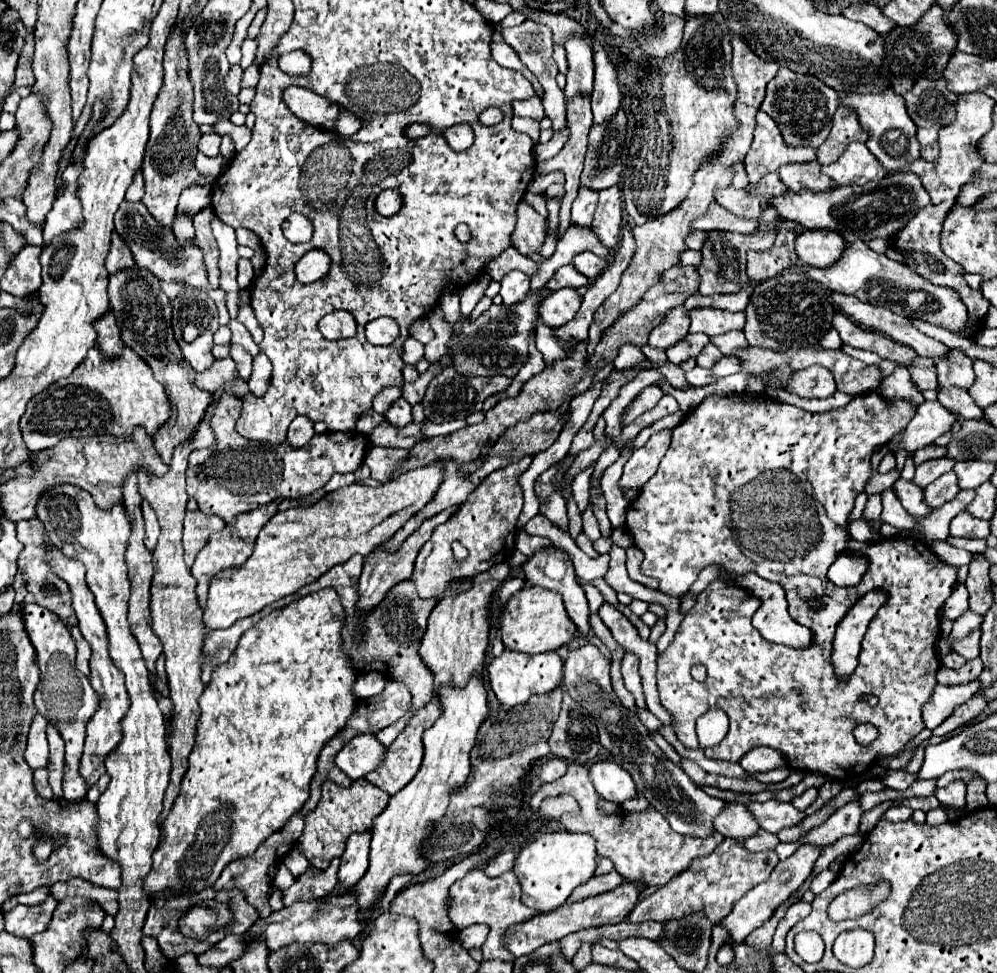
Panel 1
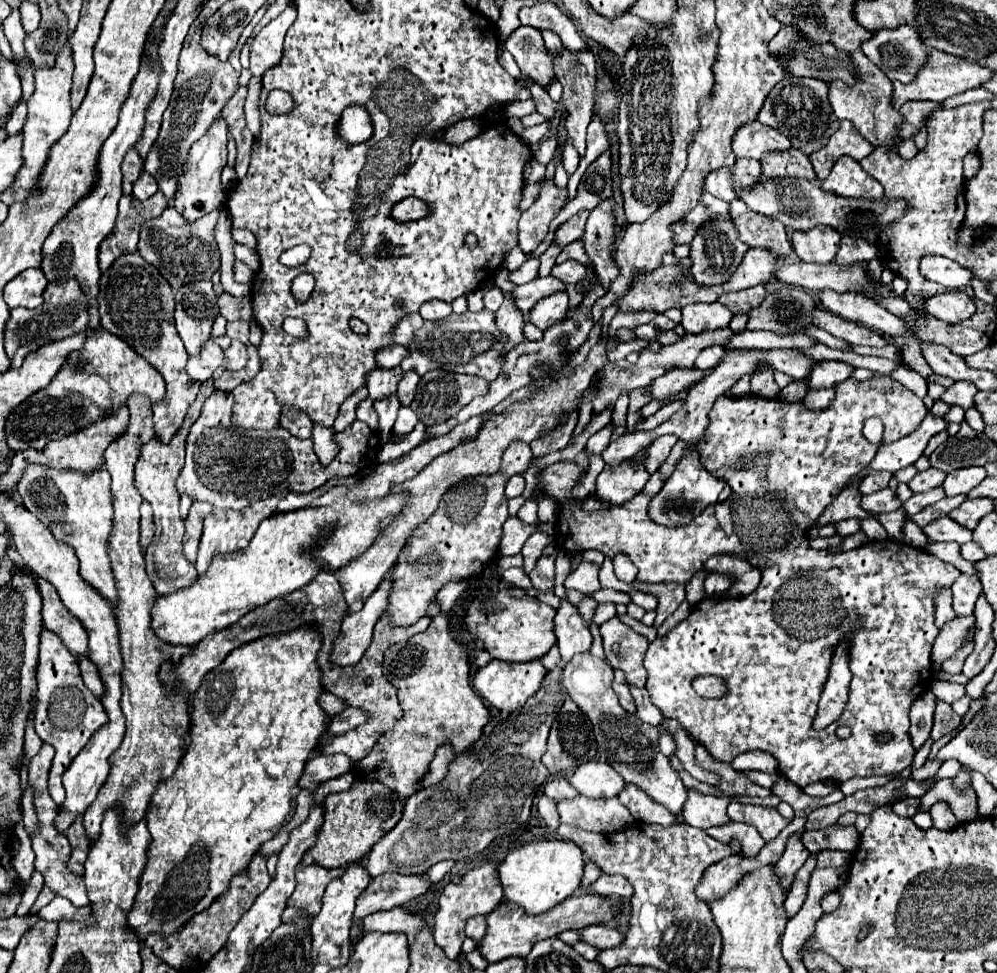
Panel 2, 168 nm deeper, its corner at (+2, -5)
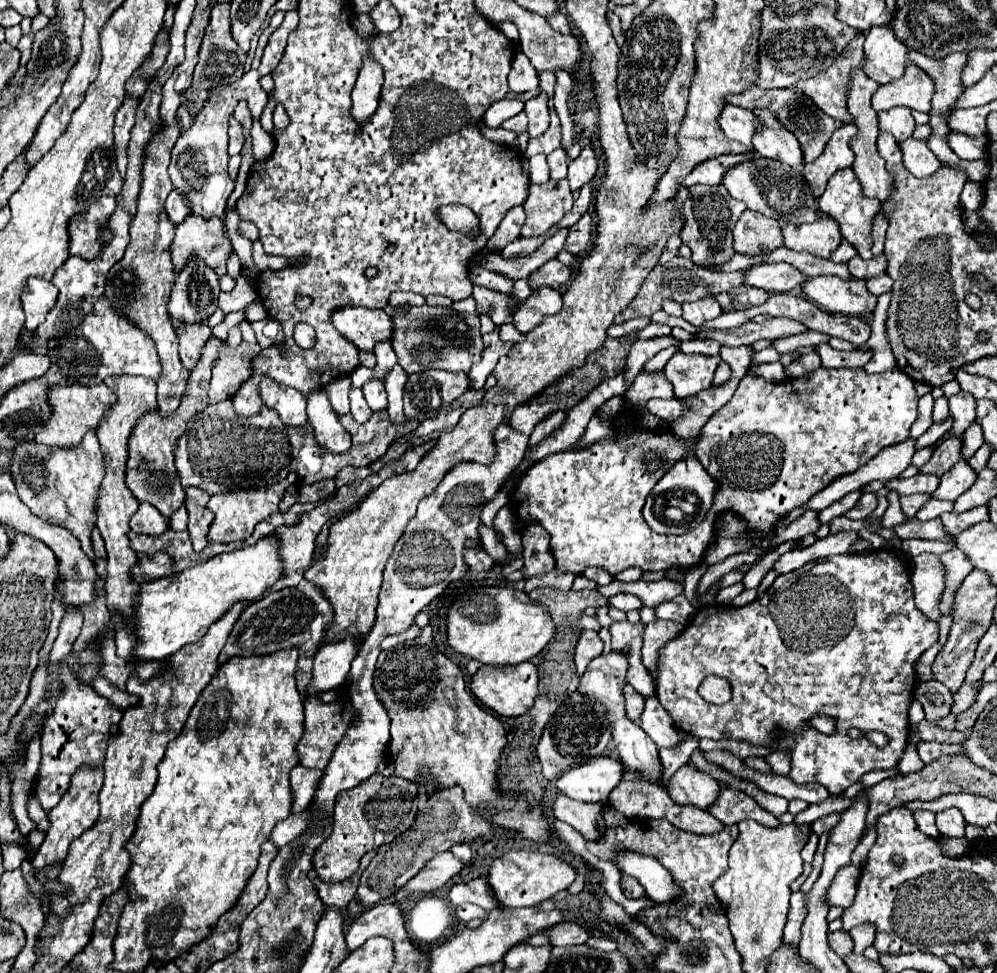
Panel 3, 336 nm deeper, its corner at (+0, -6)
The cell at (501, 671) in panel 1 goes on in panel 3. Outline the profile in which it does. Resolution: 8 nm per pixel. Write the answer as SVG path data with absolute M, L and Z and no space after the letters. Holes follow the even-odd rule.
M531 662L517 666L481 666L471 678L471 692L477 700L499 716L519 716L527 712L537 698L537 668Z

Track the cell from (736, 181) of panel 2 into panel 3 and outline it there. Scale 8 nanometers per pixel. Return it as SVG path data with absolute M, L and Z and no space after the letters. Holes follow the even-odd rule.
M727 154L727 156L719 156L719 158L709 158L701 164L697 164L683 180L683 186L693 186L693 184L711 184L711 186L719 186L723 172L727 172L727 168L731 168L731 164L743 162L743 160L751 160L753 154Z

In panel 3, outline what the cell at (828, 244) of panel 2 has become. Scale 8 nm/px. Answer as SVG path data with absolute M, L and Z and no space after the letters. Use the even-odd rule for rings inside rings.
M819 216L811 224L785 224L783 226L785 246L797 252L809 252L819 258L829 258L831 252L841 244L843 236L839 224L829 216Z

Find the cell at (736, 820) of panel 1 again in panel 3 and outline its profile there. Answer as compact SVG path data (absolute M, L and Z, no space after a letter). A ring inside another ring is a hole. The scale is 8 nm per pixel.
M681 766L671 776L667 792L679 804L693 804L697 808L707 808L715 802L715 796L719 794L719 784L715 778L691 766Z

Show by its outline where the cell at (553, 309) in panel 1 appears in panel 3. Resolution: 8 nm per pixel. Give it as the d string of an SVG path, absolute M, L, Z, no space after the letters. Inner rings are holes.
M539 286L533 290L533 294L523 300L513 316L513 326L519 332L529 332L531 328L535 328L535 324L539 324L539 320L543 316L553 316L559 310L561 302L561 294L549 286Z

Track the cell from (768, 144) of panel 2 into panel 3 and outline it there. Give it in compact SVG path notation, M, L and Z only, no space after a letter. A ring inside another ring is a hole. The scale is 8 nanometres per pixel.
M725 104L719 114L719 126L729 140L737 140L747 148L753 148L751 136L755 128L759 128L759 120L755 120L755 116L751 116L749 110L733 104Z

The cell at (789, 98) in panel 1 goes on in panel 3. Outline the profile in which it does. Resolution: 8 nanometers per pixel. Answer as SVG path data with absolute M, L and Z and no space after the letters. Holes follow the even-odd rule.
M751 86L751 88L743 90L741 94L727 94L725 102L735 104L735 106L743 106L747 110L751 110L751 108L755 108L759 104L765 104L767 108L771 108L773 112L777 112L779 120L787 126L787 130L791 130L797 136L797 140L801 144L801 150L803 150L805 164L811 162L811 160L815 160L823 152L823 148L825 148L827 140L831 138L831 134L843 124L843 122L839 122L839 120L835 120L835 118L819 112L819 108L815 108L813 104L807 104L807 100L799 100L799 96L795 96L795 92L791 92L791 88L763 90L759 86Z

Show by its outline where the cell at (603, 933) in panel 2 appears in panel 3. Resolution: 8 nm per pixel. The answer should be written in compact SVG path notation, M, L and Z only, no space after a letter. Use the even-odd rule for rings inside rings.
M559 922L543 930L543 934L549 938L551 946L575 946L587 942L589 938L589 932L575 922Z

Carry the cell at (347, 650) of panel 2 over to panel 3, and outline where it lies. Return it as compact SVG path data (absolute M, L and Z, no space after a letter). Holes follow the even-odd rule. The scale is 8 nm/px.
M353 636L337 644L321 646L313 660L313 678L307 686L307 694L319 696L327 690L339 688L347 678L353 658L357 656L357 646L359 644Z

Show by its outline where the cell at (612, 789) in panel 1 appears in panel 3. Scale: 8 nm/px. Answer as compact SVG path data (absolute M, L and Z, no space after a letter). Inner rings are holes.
M599 756L579 768L571 768L557 778L557 790L579 802L607 802L611 790L623 778L623 764L609 756Z

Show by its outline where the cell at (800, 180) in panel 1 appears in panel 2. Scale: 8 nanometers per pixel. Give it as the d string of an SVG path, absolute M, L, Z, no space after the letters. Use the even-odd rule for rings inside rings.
M799 149L783 151L777 155L765 155L761 165L763 165L763 175L769 179L777 179L777 177L797 177L799 179L799 177L803 177L809 181L817 181L809 157Z

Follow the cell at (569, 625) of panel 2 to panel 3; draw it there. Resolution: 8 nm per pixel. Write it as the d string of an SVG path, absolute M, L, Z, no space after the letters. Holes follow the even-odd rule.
M585 630L579 638L579 644L575 648L575 664L577 664L577 674L581 676L587 670L587 664L597 658L603 652L603 642L593 630Z

